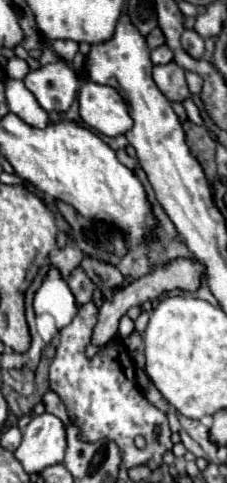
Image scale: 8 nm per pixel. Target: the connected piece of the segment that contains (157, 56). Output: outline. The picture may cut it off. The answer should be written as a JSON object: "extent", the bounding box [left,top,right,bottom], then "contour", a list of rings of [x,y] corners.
{"extent":[151,45,173,65],"contour":[[[161,45],[161,47],[157,47],[157,49],[153,49],[151,51],[151,61],[155,63],[155,65],[165,65],[165,63],[171,63],[173,61],[173,51],[167,47],[167,45]]]}

